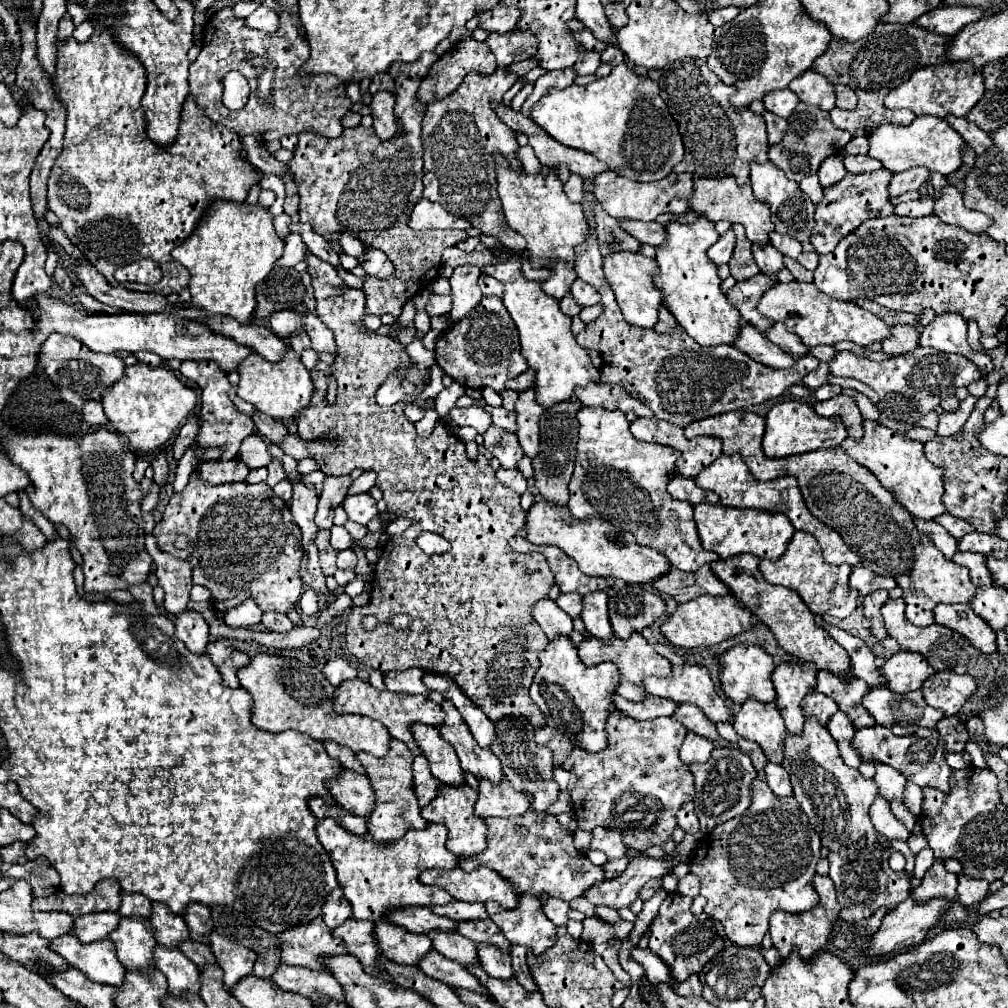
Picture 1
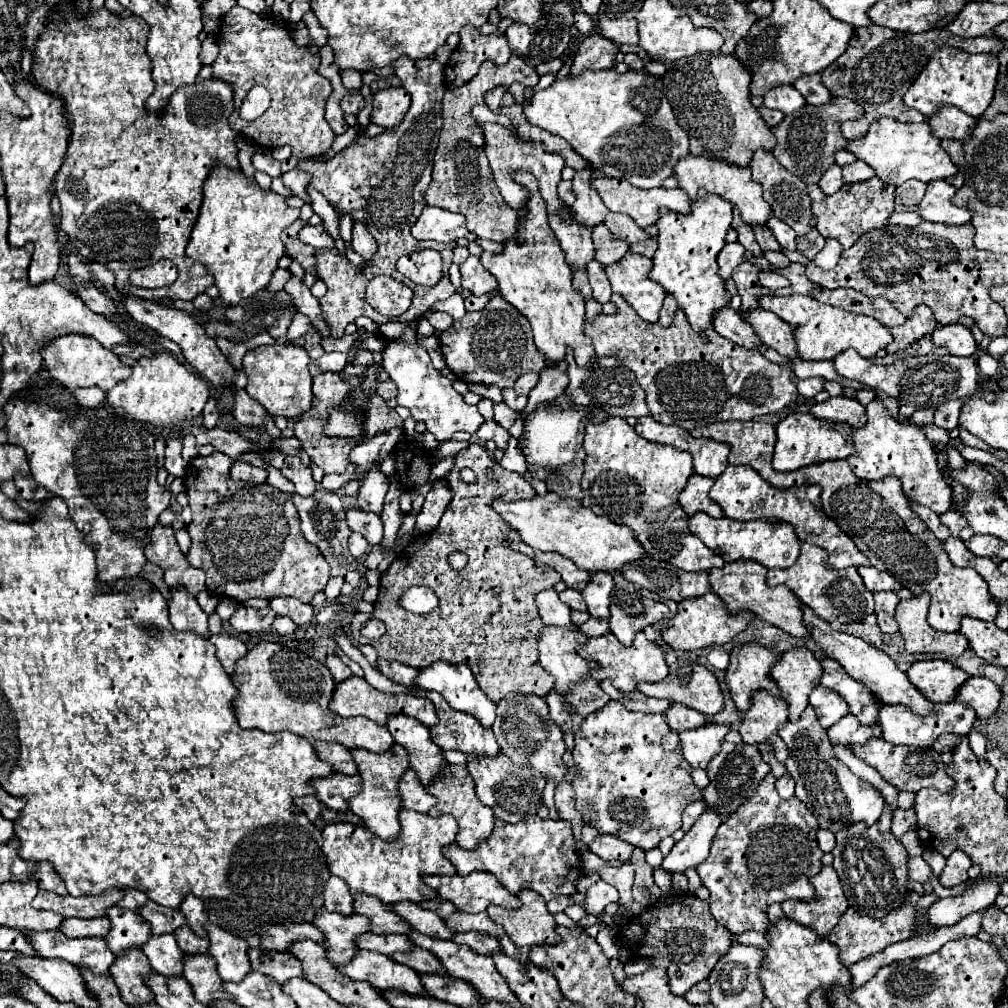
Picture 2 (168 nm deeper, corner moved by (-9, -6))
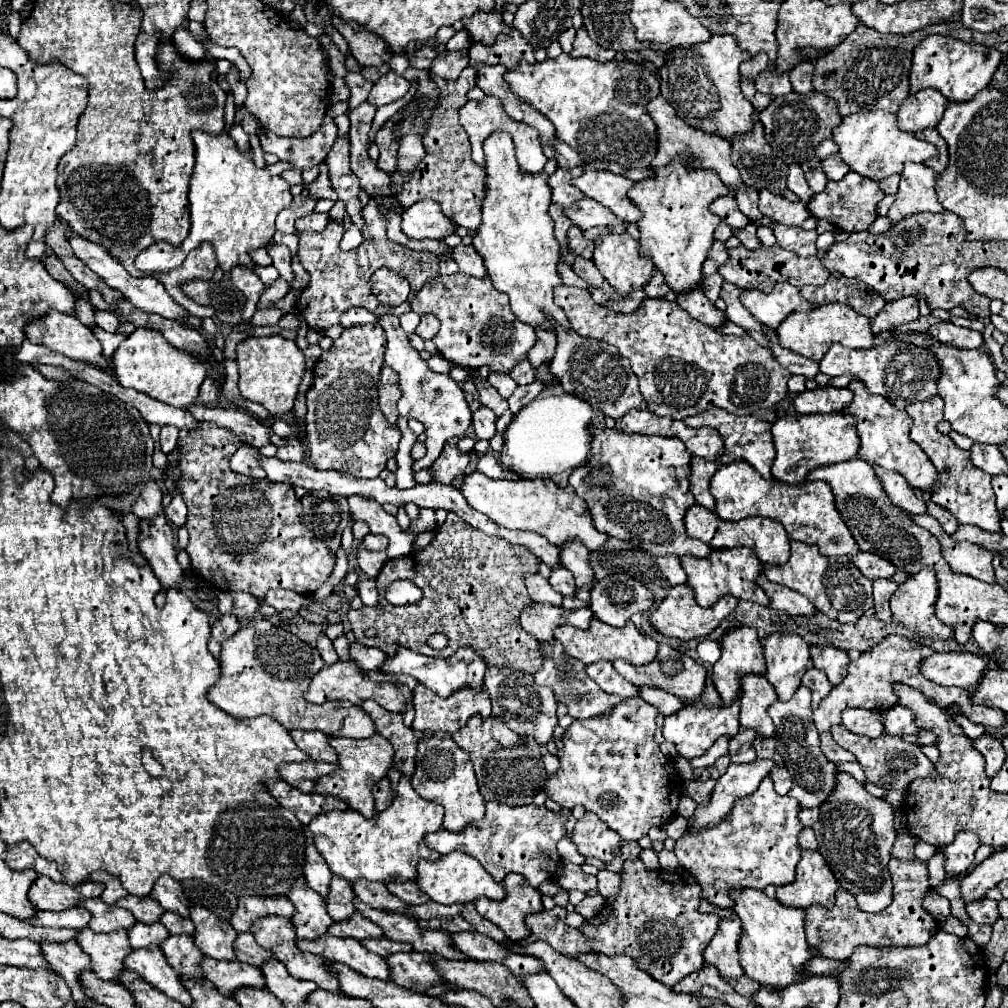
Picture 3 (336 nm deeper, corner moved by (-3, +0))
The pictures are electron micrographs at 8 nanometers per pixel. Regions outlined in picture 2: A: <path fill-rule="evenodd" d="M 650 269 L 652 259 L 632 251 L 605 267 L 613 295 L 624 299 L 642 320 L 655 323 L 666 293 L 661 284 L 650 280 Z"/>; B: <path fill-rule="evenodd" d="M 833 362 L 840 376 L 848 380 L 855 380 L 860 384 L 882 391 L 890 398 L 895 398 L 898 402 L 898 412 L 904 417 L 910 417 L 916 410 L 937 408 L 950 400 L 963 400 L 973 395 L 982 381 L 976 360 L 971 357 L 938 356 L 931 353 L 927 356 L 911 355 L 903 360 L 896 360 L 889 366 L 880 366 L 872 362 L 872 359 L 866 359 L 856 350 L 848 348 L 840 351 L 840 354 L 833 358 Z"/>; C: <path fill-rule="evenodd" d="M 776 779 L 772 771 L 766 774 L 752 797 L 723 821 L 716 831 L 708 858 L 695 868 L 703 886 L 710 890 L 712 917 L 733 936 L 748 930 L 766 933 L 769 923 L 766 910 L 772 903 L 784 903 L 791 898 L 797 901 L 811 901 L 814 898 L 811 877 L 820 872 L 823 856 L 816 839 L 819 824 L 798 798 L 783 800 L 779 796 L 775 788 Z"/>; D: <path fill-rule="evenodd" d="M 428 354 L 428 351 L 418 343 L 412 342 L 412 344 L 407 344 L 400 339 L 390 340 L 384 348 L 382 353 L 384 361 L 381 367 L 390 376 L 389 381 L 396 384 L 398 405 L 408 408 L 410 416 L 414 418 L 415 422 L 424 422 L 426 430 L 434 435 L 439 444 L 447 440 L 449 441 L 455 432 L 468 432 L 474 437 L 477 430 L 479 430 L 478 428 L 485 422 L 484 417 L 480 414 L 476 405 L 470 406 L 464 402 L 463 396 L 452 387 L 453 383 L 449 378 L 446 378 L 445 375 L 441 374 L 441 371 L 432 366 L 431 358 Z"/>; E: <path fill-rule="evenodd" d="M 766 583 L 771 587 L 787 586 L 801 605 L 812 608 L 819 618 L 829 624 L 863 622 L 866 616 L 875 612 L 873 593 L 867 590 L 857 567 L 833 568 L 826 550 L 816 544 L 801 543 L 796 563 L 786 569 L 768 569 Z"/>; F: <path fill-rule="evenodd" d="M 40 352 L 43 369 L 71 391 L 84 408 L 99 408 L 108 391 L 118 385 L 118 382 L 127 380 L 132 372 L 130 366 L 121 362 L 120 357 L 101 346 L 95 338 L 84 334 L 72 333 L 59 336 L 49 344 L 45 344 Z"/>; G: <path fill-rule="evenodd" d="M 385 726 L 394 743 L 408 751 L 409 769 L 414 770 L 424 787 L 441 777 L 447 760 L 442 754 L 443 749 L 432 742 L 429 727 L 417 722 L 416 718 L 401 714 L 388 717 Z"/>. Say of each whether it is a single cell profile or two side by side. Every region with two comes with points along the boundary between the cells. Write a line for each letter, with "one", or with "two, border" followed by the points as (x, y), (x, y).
A: one
B: one
C: one
D: one
E: one
F: two, border (71, 391), (79, 387), (96, 386), (106, 393)
G: one

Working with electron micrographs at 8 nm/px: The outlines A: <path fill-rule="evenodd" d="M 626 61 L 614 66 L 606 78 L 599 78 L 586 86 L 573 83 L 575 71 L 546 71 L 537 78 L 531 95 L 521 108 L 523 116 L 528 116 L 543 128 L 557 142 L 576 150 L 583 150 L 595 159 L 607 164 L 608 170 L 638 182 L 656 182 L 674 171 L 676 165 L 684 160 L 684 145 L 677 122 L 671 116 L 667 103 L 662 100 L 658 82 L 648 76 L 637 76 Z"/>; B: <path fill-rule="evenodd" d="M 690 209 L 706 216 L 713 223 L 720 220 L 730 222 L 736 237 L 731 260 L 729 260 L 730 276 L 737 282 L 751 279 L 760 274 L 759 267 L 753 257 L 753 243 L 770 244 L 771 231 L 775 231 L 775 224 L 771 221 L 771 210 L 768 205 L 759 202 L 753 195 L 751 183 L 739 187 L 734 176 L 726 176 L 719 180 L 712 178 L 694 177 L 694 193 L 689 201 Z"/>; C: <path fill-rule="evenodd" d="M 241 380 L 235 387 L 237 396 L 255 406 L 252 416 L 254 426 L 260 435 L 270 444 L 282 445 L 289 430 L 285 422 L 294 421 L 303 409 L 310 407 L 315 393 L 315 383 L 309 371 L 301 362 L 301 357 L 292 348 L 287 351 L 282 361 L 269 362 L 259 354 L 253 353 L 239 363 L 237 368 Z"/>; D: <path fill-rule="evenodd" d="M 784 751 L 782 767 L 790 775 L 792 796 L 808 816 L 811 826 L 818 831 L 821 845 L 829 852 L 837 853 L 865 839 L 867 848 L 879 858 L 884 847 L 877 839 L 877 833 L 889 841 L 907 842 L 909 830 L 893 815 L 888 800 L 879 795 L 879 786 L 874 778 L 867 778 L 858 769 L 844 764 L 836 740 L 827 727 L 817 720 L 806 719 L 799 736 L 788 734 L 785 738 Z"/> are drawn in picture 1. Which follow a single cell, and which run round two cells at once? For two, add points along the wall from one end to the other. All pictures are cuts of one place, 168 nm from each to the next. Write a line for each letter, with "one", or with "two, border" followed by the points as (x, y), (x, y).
A: two, border (573, 84), (562, 89), (552, 88), (549, 90), (533, 106), (530, 116)
B: two, border (733, 225), (735, 223), (741, 225), (752, 243)
C: two, border (256, 411), (271, 415), (275, 419), (284, 422)
D: two, border (880, 795), (873, 801), (868, 811), (870, 822), (878, 832)

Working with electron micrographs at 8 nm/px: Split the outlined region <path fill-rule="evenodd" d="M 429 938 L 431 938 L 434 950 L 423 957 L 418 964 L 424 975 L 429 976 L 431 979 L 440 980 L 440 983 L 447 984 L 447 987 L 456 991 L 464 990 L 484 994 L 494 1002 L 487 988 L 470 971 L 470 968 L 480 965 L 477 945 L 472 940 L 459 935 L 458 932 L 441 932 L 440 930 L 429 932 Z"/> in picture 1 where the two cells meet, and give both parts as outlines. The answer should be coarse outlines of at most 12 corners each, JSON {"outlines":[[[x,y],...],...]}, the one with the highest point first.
{"outlines":[[[429,932],[434,950],[467,969],[480,965],[477,945],[458,932]],[[435,950],[418,965],[424,975],[453,990],[484,994],[470,969]]]}

